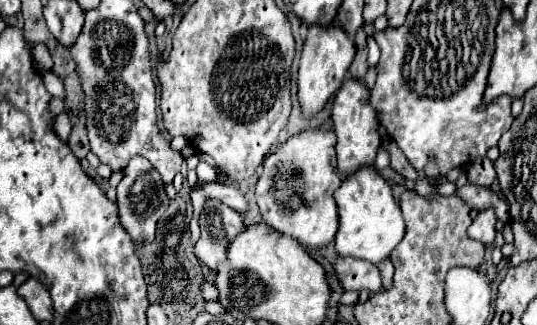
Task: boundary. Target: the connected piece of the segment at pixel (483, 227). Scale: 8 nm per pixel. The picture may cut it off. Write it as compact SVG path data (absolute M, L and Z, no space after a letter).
M484 209L478 213L478 217L474 219L474 223L468 229L470 239L480 241L482 245L492 245L494 243L494 225L496 225L496 213L494 209Z

